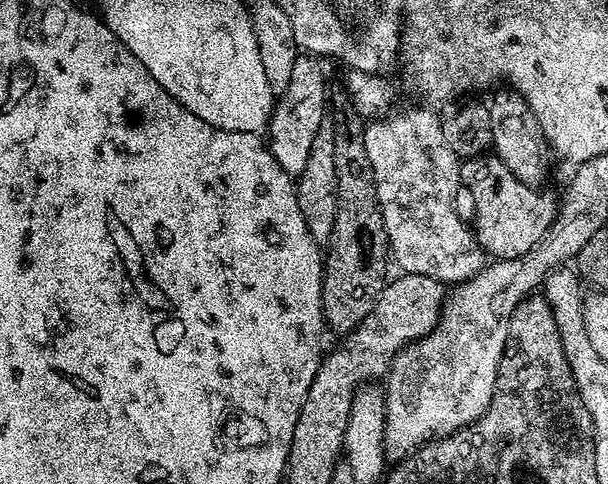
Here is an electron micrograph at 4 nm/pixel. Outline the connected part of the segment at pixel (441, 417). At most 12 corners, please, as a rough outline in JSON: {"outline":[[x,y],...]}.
{"outline":[[515,264],[464,277],[385,374],[398,464],[477,421],[495,395]]}

